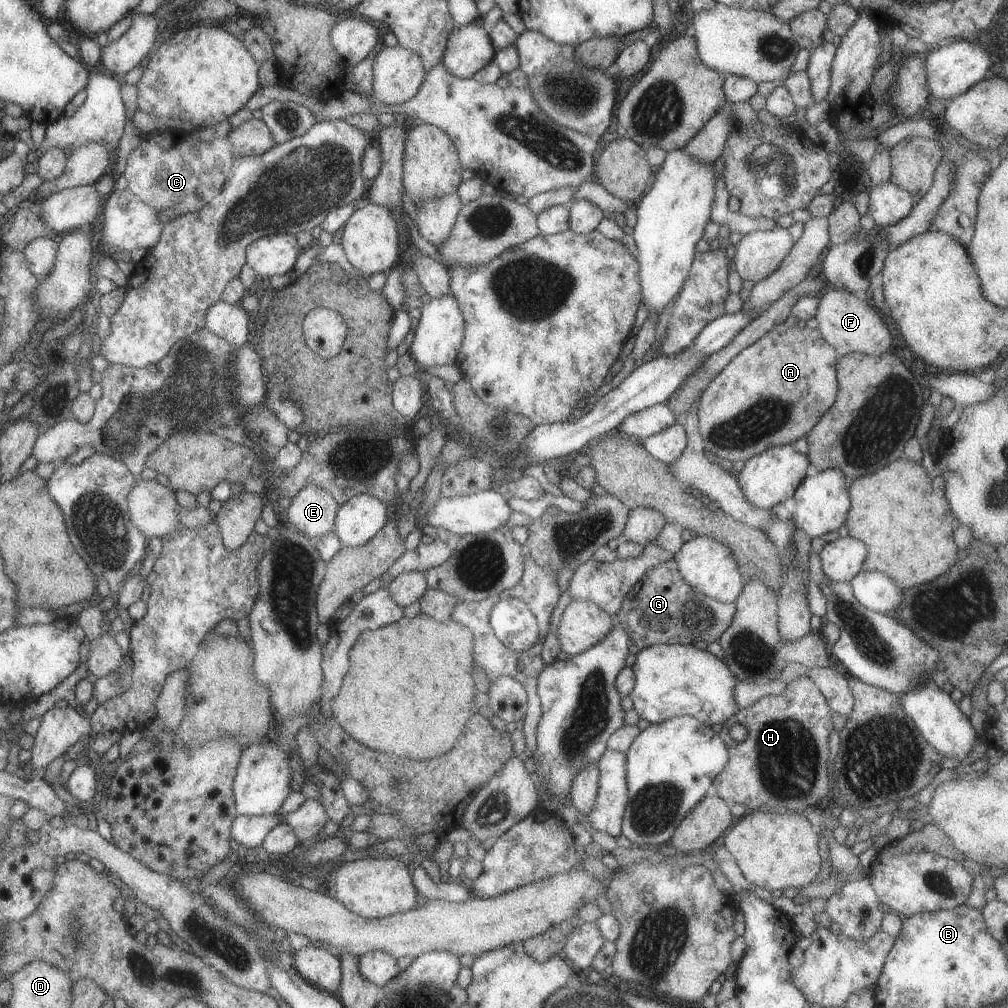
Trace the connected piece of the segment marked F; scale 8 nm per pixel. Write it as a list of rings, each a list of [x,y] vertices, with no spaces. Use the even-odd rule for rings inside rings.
[[[827,288],[825,293],[817,298],[817,308],[815,308],[815,322],[817,330],[836,351],[836,355],[855,352],[877,356],[885,354],[891,350],[891,334],[884,324],[884,320],[879,318],[879,314],[869,306],[868,301],[859,300],[853,293],[842,290],[841,288]]]

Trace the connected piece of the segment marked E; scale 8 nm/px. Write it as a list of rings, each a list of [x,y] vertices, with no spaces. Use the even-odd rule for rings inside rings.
[[[306,486],[290,500],[287,508],[288,525],[293,525],[309,538],[319,538],[334,532],[338,505],[323,488]]]

